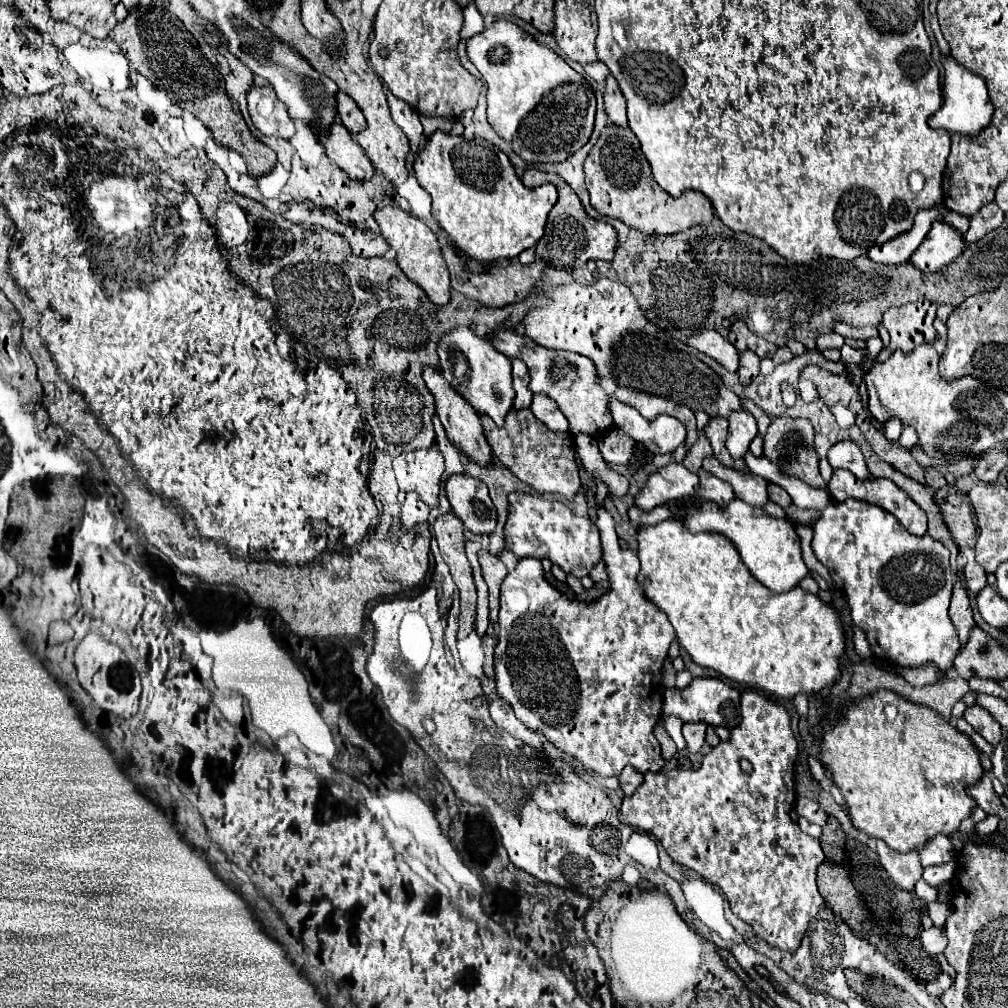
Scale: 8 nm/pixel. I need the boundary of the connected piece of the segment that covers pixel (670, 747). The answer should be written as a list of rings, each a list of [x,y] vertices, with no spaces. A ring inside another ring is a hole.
[[[659,722],[659,724],[655,726],[655,736],[657,736],[659,744],[661,744],[661,756],[663,756],[665,760],[673,758],[673,754],[677,752],[677,746],[675,746],[675,742],[671,740],[671,736],[667,736],[667,732],[665,732],[665,728],[663,728],[663,722]]]

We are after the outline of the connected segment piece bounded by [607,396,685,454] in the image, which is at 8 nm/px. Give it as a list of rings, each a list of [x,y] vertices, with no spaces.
[[[615,396],[607,398],[607,408],[611,408],[613,424],[633,440],[641,442],[651,454],[669,454],[685,440],[685,426],[673,416],[657,416],[649,422]]]

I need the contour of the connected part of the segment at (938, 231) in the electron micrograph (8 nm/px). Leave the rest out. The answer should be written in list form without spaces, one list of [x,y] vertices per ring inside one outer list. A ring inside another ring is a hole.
[[[935,222],[927,232],[925,240],[921,242],[921,246],[911,254],[909,262],[917,270],[931,274],[947,266],[955,256],[963,252],[963,248],[965,240],[953,226],[945,222]]]

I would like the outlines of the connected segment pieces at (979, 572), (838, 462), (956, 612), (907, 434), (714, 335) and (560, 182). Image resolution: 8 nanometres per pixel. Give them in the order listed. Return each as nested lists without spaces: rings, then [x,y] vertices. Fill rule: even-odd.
[[[971,548],[963,550],[963,556],[965,556],[965,580],[967,580],[967,588],[971,592],[979,592],[987,584],[985,570],[979,568],[979,564],[975,560],[975,552]]]
[[[843,440],[843,442],[833,444],[829,448],[827,458],[829,458],[829,462],[831,462],[833,468],[845,468],[845,470],[853,472],[859,480],[871,478],[859,446],[855,442],[851,442],[851,440]]]
[[[957,582],[953,588],[953,598],[951,598],[951,606],[949,606],[949,616],[959,632],[959,642],[965,644],[967,636],[971,632],[971,626],[975,626],[973,620],[973,608],[971,608],[971,600],[965,592],[965,588]]]
[[[905,426],[903,428],[903,434],[899,438],[899,446],[901,448],[907,448],[907,450],[911,450],[913,446],[917,446],[917,432],[911,426]]]
[[[705,330],[701,334],[693,334],[685,340],[691,348],[697,348],[699,352],[715,358],[723,368],[727,368],[729,372],[737,372],[739,366],[739,352],[737,348],[723,338],[719,332],[715,330]]]
[[[529,168],[525,170],[521,182],[529,188],[529,186],[541,186],[545,182],[551,182],[557,188],[557,202],[553,206],[553,210],[549,212],[549,218],[557,220],[563,218],[563,222],[559,224],[551,224],[545,230],[545,236],[537,242],[537,258],[547,262],[547,264],[557,264],[557,266],[567,266],[567,270],[575,270],[581,264],[585,264],[587,260],[611,260],[615,256],[615,246],[617,246],[617,232],[613,230],[613,226],[609,226],[607,222],[599,222],[593,220],[581,200],[575,196],[575,192],[571,192],[571,188],[567,188],[567,182],[561,176],[555,176],[553,172],[541,172],[537,168]]]

